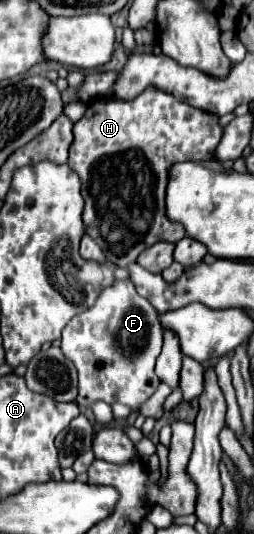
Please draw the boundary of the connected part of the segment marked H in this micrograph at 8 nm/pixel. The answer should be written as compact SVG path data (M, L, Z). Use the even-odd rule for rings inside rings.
M153 86L129 102L101 98L89 104L87 112L73 128L75 140L69 150L69 166L73 166L83 182L81 194L85 198L85 232L93 236L93 240L101 246L101 250L113 264L125 268L127 264L133 264L137 256L155 242L179 242L185 236L185 228L169 222L169 218L165 216L167 170L173 162L211 160L223 134L223 128L217 120L217 116L203 110L193 110L193 106L187 106L185 102L173 98L171 94L155 90Z

